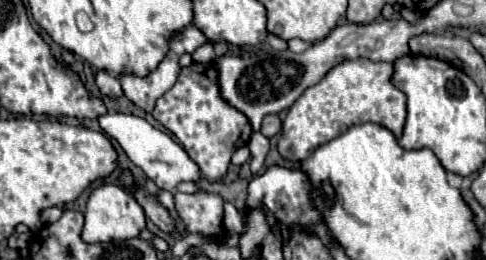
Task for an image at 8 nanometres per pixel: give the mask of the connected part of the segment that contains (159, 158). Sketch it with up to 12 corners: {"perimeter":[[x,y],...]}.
{"perimeter":[[133,114],[99,126],[161,190],[199,168],[169,134]]}

